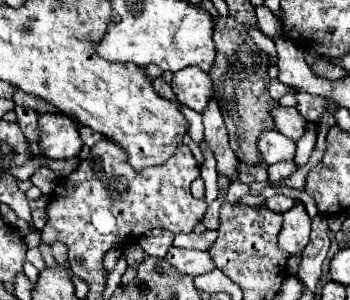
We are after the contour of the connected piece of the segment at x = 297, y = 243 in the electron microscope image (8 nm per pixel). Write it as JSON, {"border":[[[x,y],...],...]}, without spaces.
{"border":[[[300,201],[282,215],[284,215],[284,225],[278,235],[278,245],[290,255],[300,253],[310,241],[310,217]]]}

